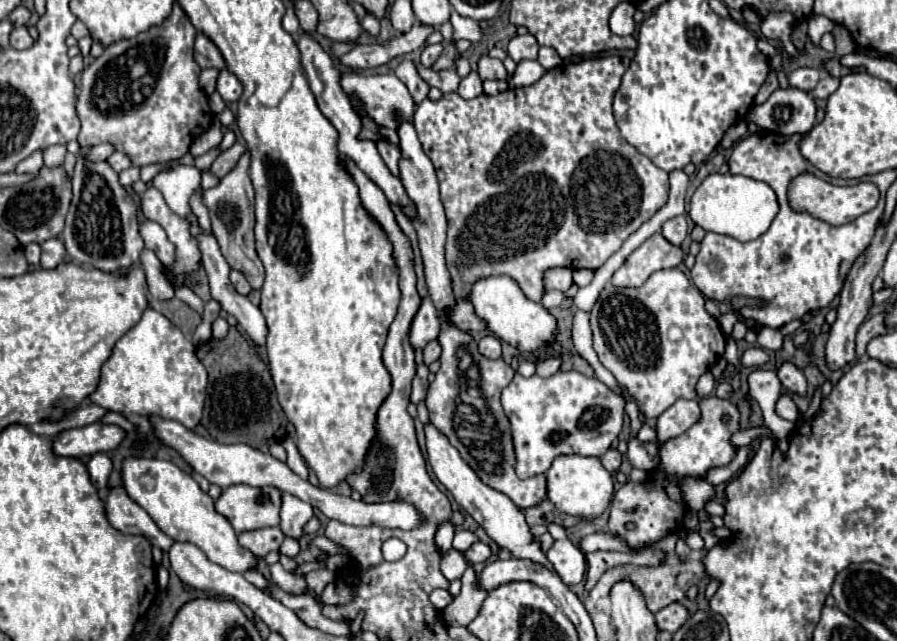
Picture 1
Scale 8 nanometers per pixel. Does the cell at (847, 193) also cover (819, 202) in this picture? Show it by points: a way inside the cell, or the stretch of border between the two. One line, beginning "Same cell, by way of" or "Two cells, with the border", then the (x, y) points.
Same cell, by way of (833, 198)

